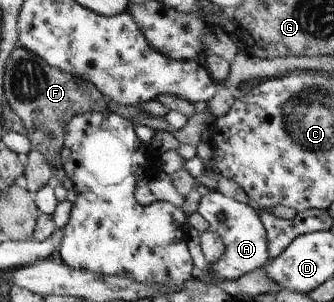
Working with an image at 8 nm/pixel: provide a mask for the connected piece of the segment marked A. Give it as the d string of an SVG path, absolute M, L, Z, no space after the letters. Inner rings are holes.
M214 190L203 195L197 212L209 223L209 230L217 233L225 241L226 254L217 264L212 266L217 278L222 281L237 280L251 271L261 270L268 264L270 256L266 230L259 218L258 211ZM221 214L225 215L225 221L217 219Z

